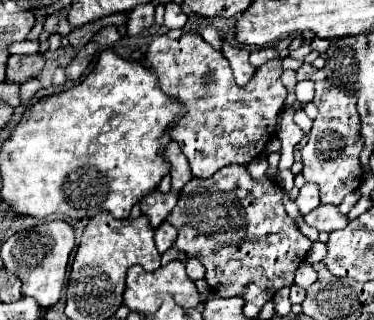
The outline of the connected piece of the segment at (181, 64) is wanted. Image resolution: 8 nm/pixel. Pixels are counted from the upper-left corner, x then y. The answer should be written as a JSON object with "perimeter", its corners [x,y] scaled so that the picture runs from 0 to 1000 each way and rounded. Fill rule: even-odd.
{"perimeter":[[[489,103],[473,122],[430,109],[404,128],[388,166],[404,216],[420,228],[441,297],[495,328],[500,353],[457,397],[457,434],[473,441],[511,516],[521,553],[564,553],[602,516],[660,516],[709,466],[741,409],[741,366],[762,328],[767,278],[751,259],[751,184],[735,178],[682,216],[671,253],[639,272],[618,209],[591,159],[570,153],[532,103]]]}

